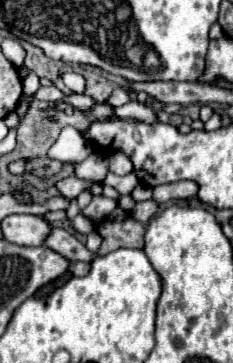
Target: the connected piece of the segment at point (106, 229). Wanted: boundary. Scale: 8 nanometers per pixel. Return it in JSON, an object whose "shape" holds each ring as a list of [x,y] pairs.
{"shape":[[[132,216],[124,220],[108,220],[104,218],[96,226],[98,234],[102,236],[102,244],[98,248],[98,256],[104,256],[118,248],[142,248],[144,246],[144,232],[146,224],[134,220]]]}

